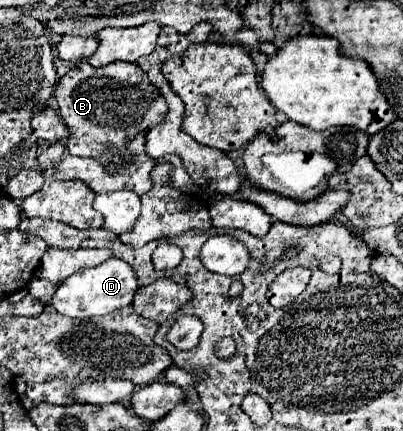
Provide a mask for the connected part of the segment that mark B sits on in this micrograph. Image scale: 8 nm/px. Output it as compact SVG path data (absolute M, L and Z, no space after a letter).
M80 60L58 80L54 98L60 116L72 130L72 136L66 142L68 152L96 160L100 160L106 150L122 154L136 134L146 134L152 126L164 122L164 114L168 112L168 104L160 90L156 90L138 64L130 62L94 68L86 60Z

